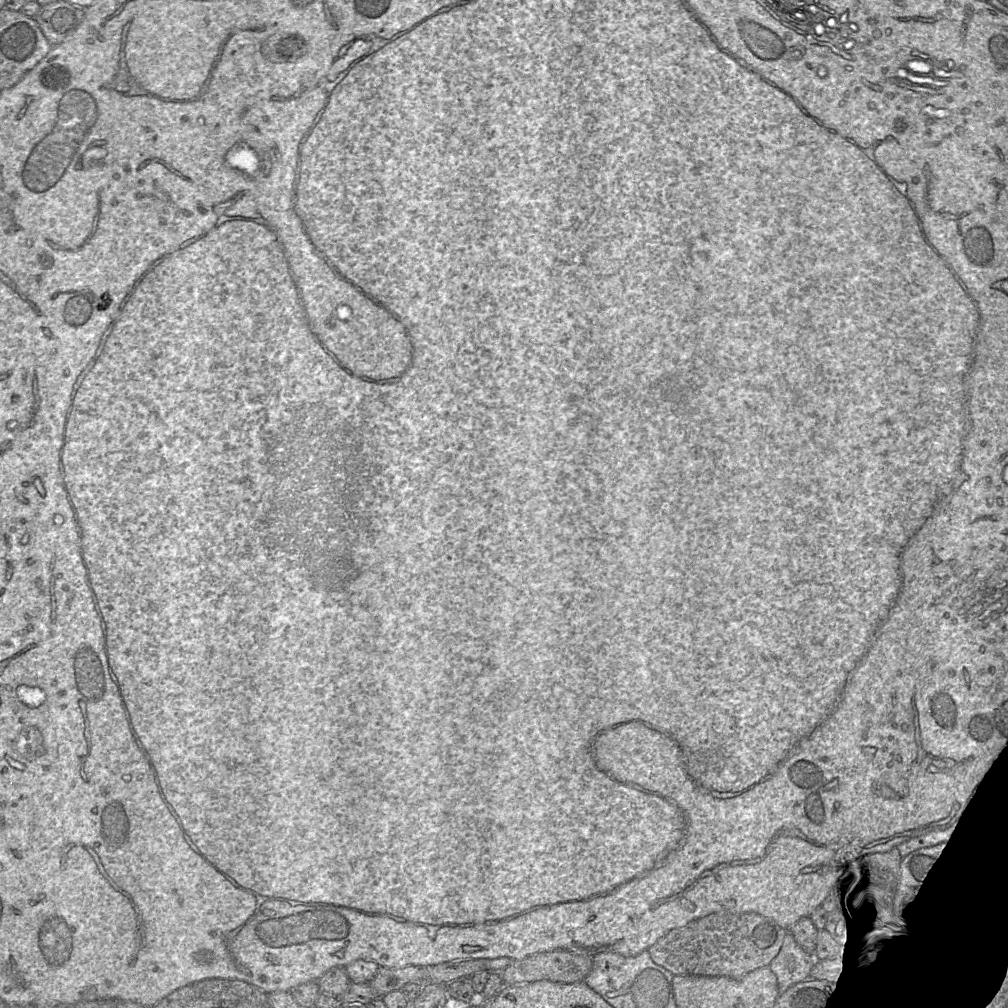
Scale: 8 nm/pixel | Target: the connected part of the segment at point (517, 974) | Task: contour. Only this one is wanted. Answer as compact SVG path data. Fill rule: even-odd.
M560 949L513 961L500 975L505 986L540 980L575 983L583 981L591 968L592 956Z

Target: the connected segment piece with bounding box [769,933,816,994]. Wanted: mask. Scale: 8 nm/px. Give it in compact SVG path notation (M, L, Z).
M788 933L777 956L769 967L776 975L780 994L790 986L810 978L810 970L816 962L815 954L805 952Z

